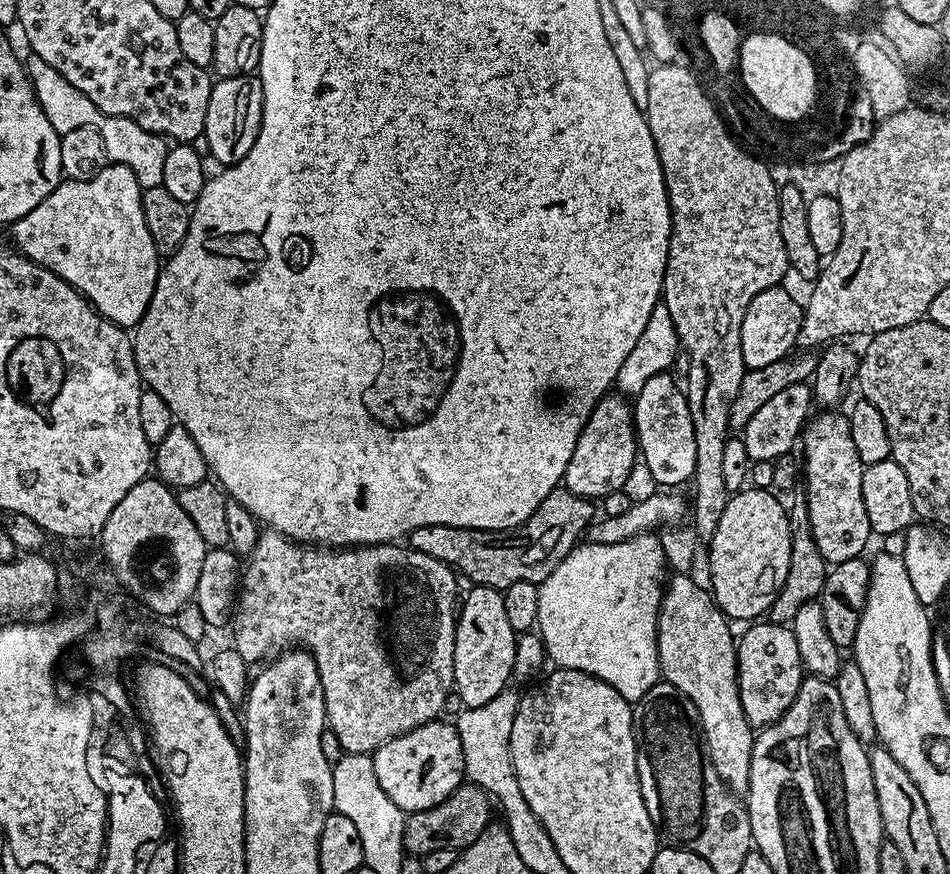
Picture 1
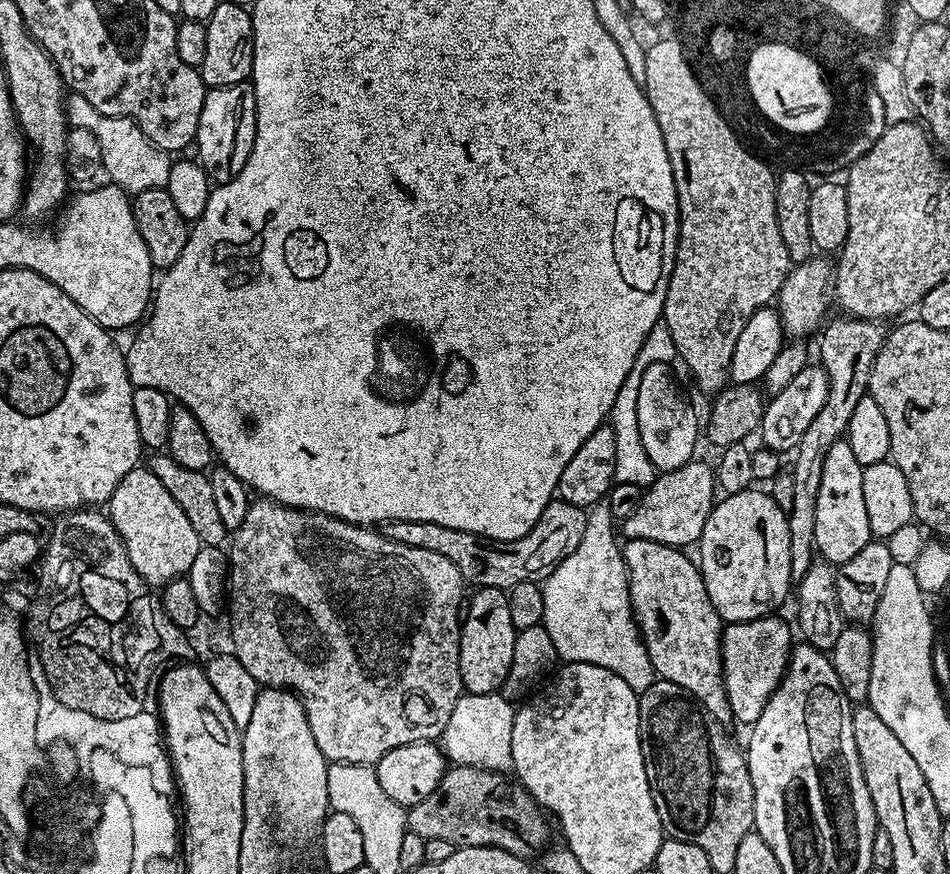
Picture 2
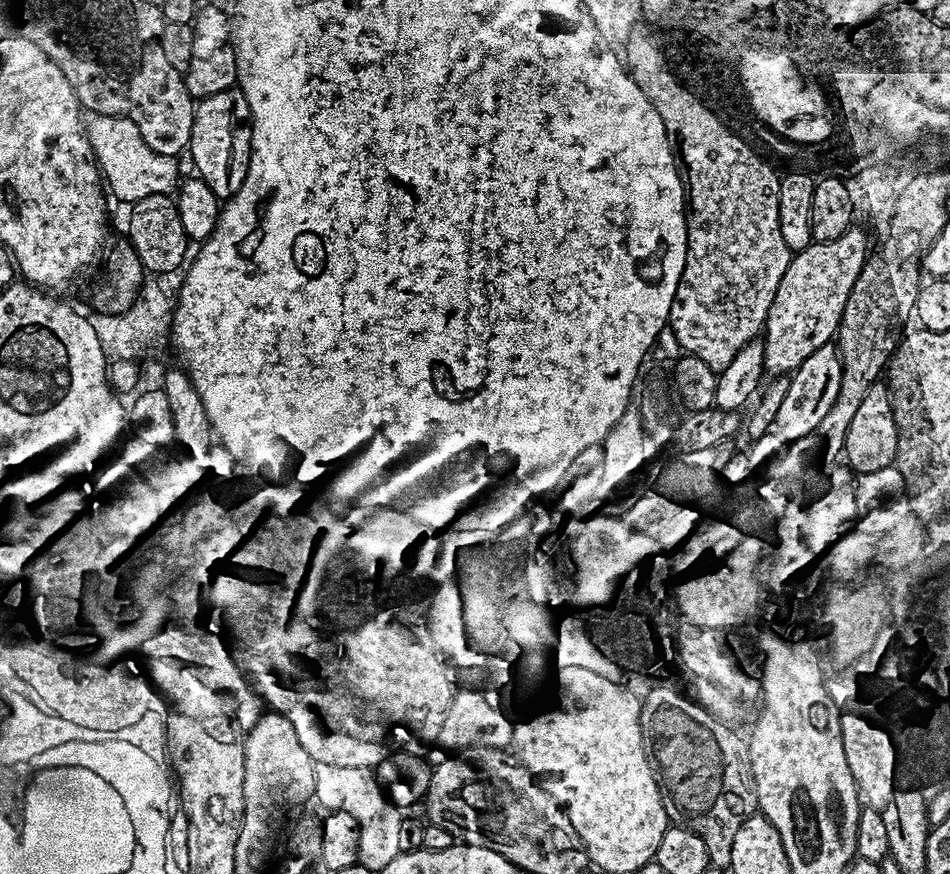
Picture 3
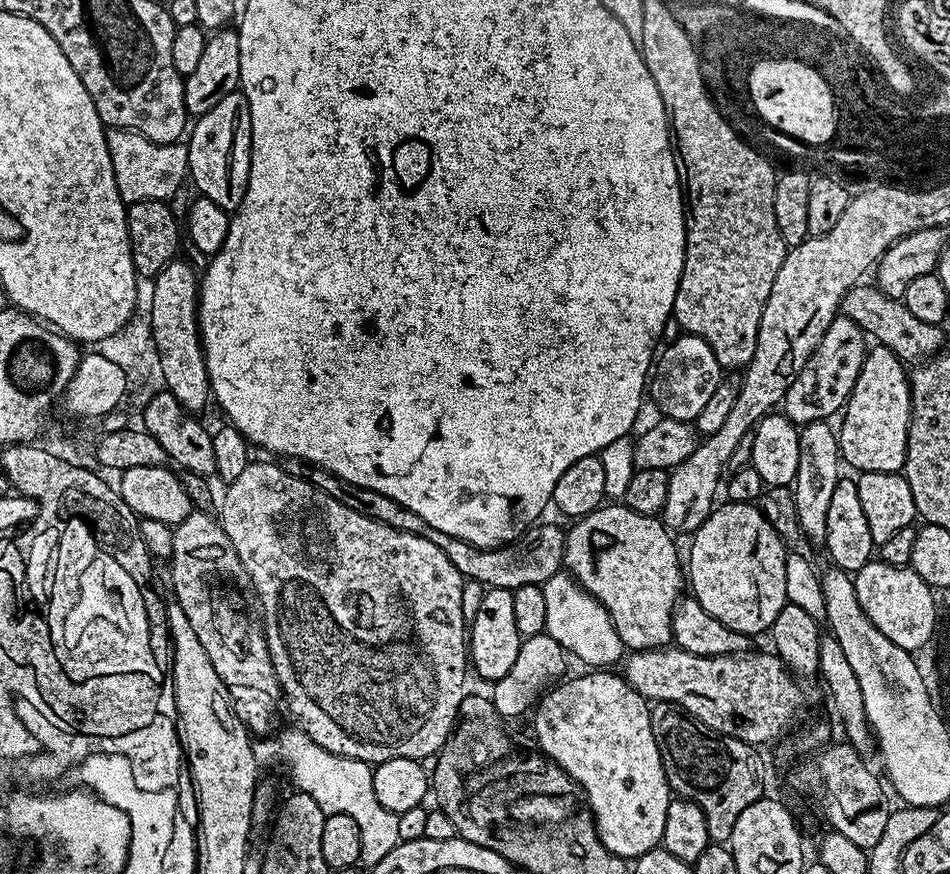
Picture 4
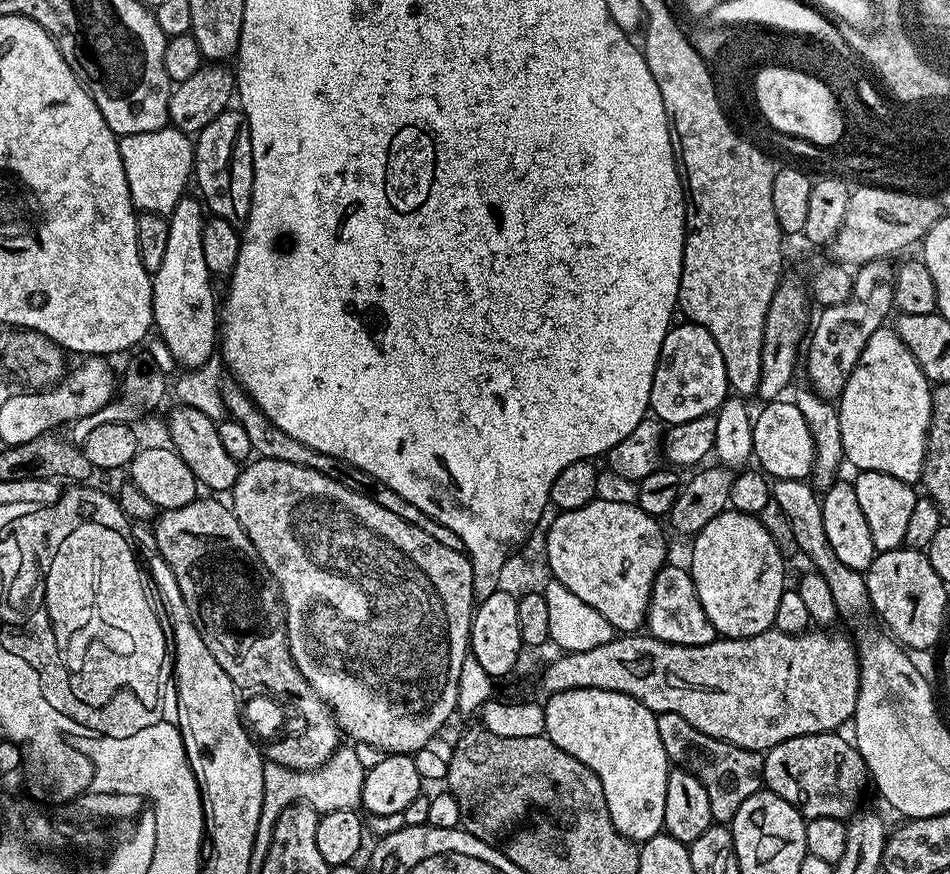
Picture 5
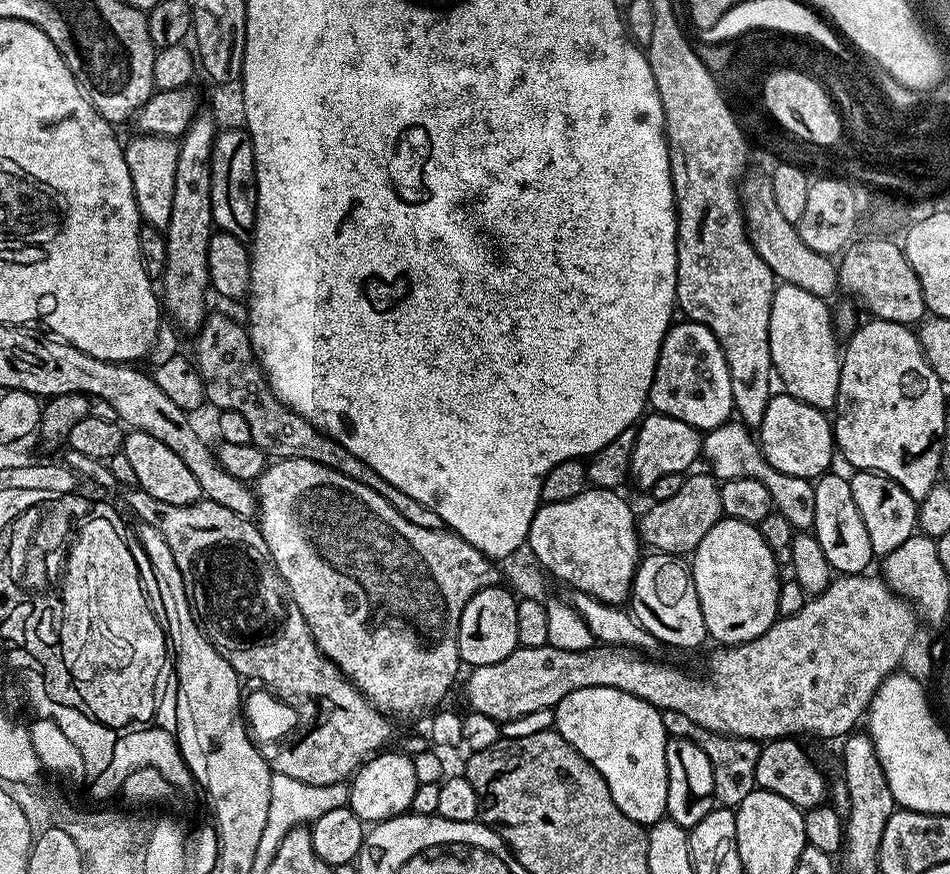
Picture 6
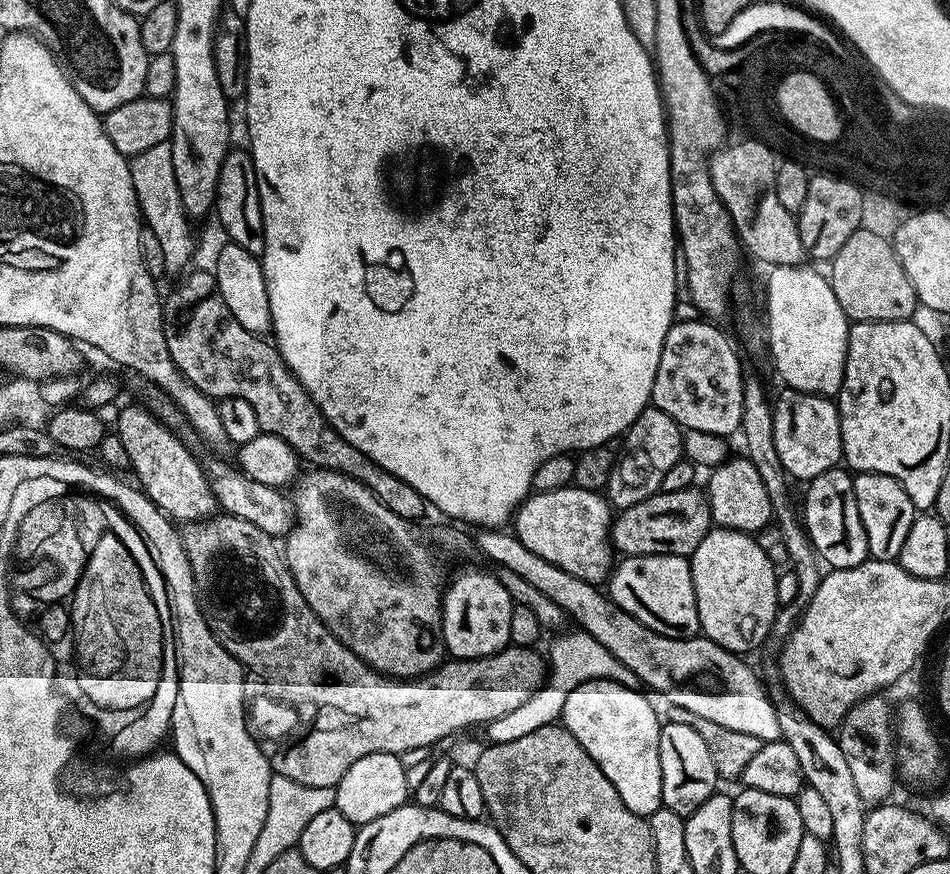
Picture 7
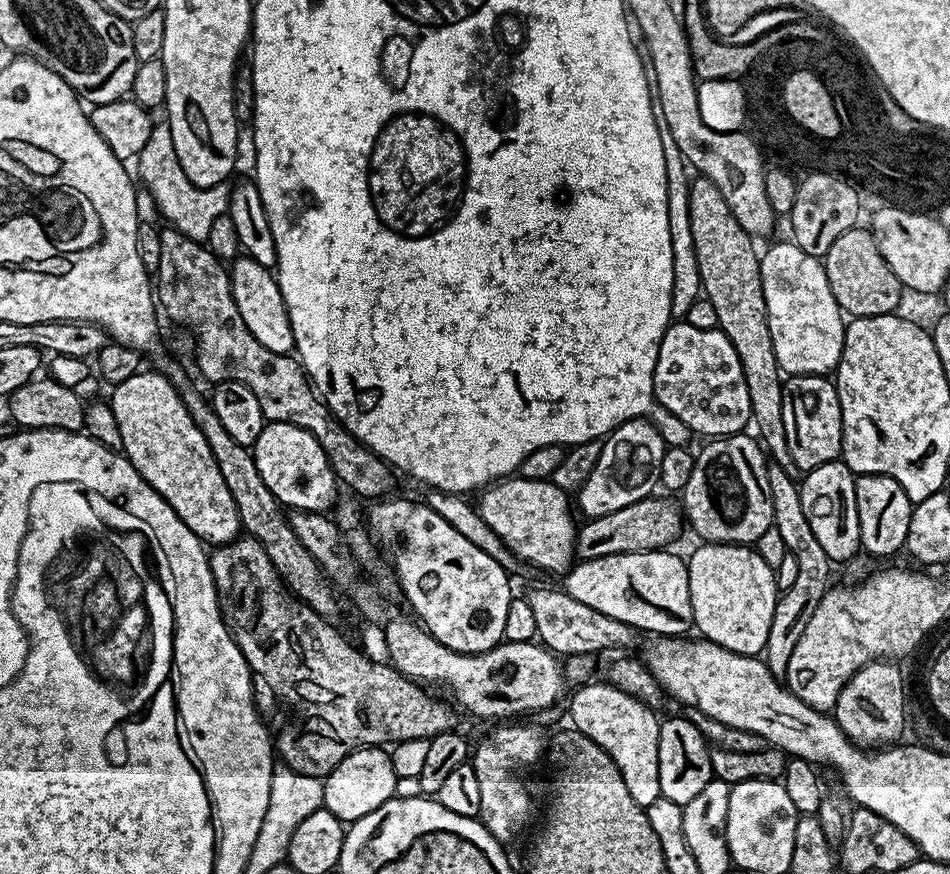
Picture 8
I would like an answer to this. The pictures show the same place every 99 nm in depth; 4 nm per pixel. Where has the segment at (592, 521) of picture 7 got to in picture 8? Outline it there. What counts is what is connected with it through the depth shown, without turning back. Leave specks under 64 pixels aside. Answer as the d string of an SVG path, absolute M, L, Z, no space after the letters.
M518 474L496 481L478 496L480 517L502 538L517 561L545 568L548 572L567 573L576 555L577 522L572 521L569 493L551 480L527 480Z

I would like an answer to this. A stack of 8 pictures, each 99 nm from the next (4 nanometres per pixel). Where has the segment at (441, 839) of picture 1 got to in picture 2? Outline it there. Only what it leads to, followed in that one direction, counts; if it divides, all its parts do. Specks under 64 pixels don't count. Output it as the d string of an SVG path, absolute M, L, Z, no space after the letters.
M465 764L447 769L437 792L430 794L422 802L411 805L406 812L407 831L418 834L423 840L446 838L457 848L501 848L515 856L536 858L549 847L548 824L545 813L536 799L502 772L491 772L481 768L471 768Z

